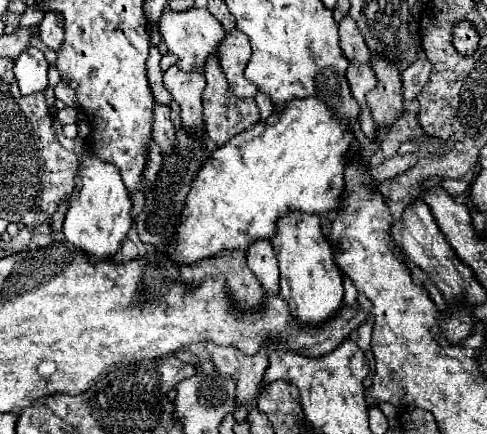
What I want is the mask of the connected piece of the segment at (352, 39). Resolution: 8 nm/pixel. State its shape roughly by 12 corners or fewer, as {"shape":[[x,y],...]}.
{"shape":[[350,16],[340,22],[340,48],[352,64],[370,64],[356,22]]}

